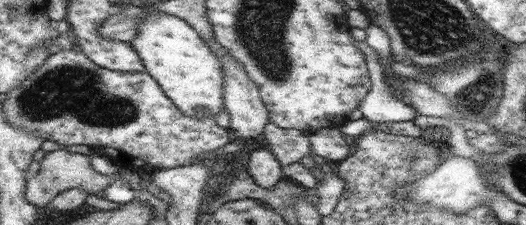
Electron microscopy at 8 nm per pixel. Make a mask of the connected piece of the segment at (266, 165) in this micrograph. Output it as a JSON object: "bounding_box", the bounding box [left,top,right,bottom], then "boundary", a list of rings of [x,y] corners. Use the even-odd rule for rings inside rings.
{"bounding_box":[248,143,283,189],"boundary":[[[262,143],[260,149],[251,153],[248,171],[260,187],[274,189],[276,183],[283,179],[283,168],[267,146]]]}

